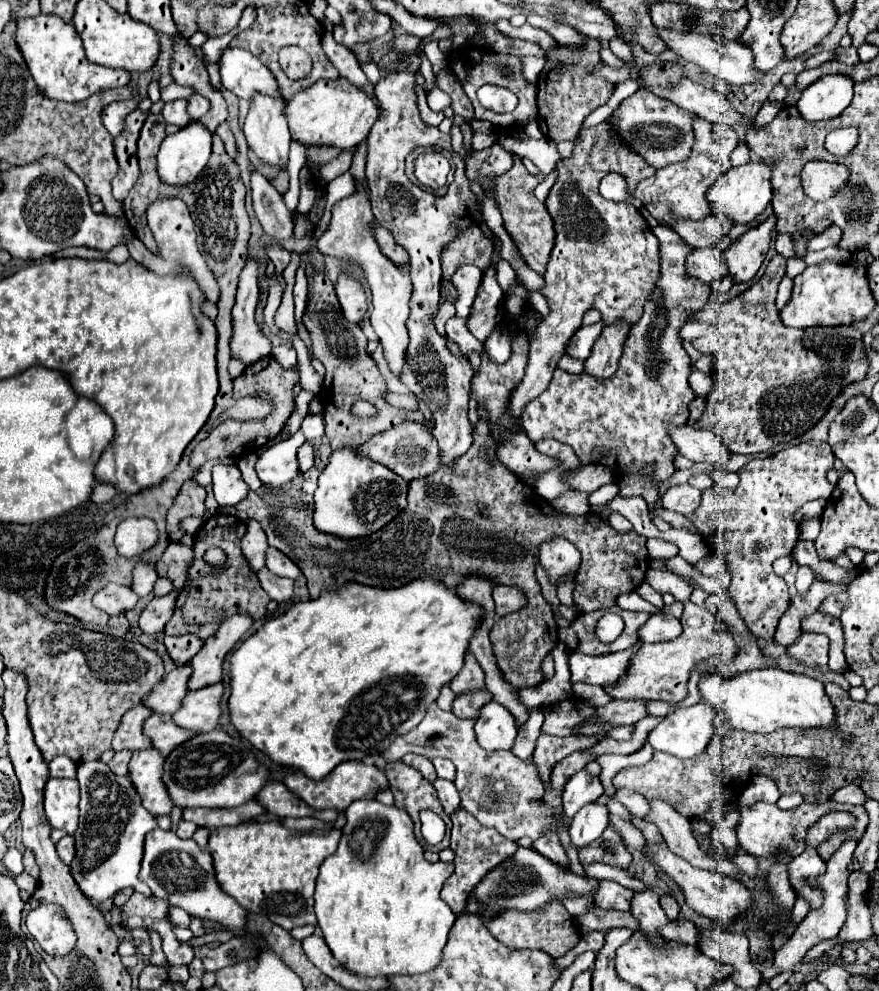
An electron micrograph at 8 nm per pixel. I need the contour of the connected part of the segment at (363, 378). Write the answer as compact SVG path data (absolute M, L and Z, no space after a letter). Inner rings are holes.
M313 272L313 282L309 284L307 312L313 312L313 318L305 318L305 322L303 322L313 340L313 358L321 360L327 370L325 382L323 382L323 392L321 392L321 404L323 404L323 418L327 424L325 436L329 438L329 444L333 450L355 448L355 446L363 444L367 438L371 438L373 434L391 430L393 426L403 424L403 422L423 424L423 420L425 420L423 412L409 412L409 410L393 408L383 400L385 378L381 376L375 360L365 350L367 338L357 324L345 320L339 300L335 296L333 282L323 272ZM357 400L371 402L379 410L379 414L373 420L355 420L351 416L351 406Z

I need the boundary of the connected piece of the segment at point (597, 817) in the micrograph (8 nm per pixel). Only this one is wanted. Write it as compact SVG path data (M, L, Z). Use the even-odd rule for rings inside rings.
M587 804L585 808L581 808L569 824L571 846L579 850L589 846L593 840L597 840L609 824L607 814L609 810L599 804Z

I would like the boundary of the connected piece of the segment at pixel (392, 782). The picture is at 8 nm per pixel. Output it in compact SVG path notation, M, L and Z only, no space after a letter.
M389 762L383 772L389 780L389 790L395 794L395 804L399 808L407 808L411 814L417 838L421 836L421 810L433 810L437 816L445 816L435 788L415 768L403 762Z

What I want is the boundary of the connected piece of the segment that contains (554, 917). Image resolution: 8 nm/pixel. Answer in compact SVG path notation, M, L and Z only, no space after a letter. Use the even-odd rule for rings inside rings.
M551 902L539 912L507 910L505 914L497 914L495 918L487 920L485 926L499 942L505 942L509 948L539 948L549 952L553 958L565 956L581 940L581 932L577 938L577 928L573 928L573 916L559 902Z

